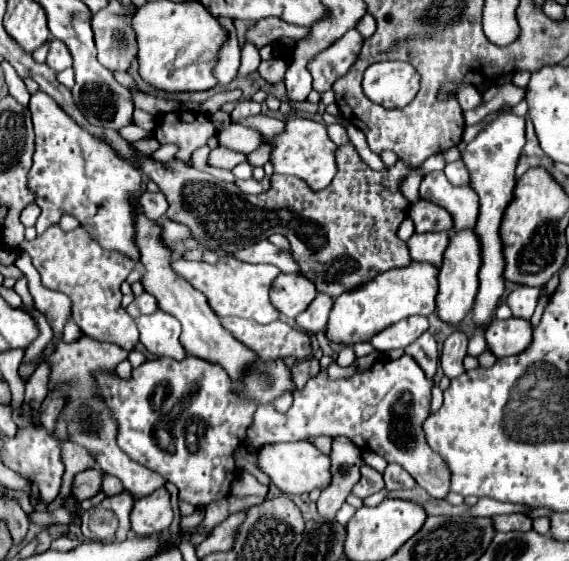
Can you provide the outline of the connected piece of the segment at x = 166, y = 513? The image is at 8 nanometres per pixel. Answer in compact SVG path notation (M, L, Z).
M158 488L148 496L142 496L130 514L132 532L138 536L154 534L158 530L166 530L174 520L170 492L166 488Z

